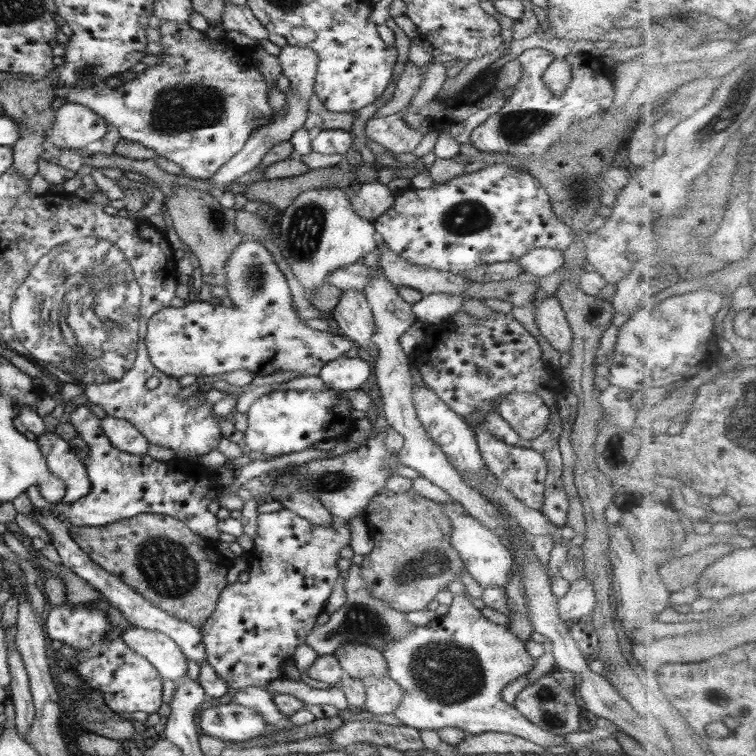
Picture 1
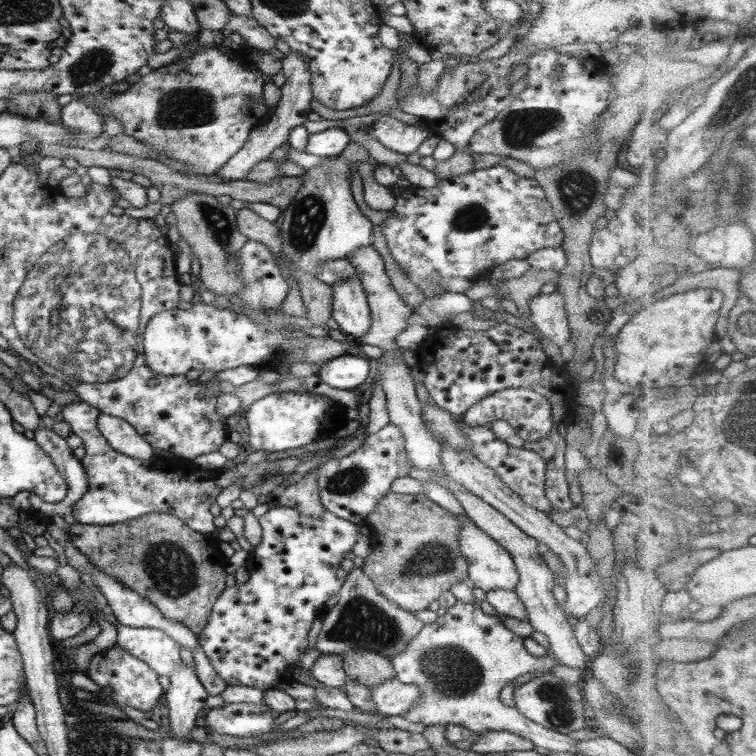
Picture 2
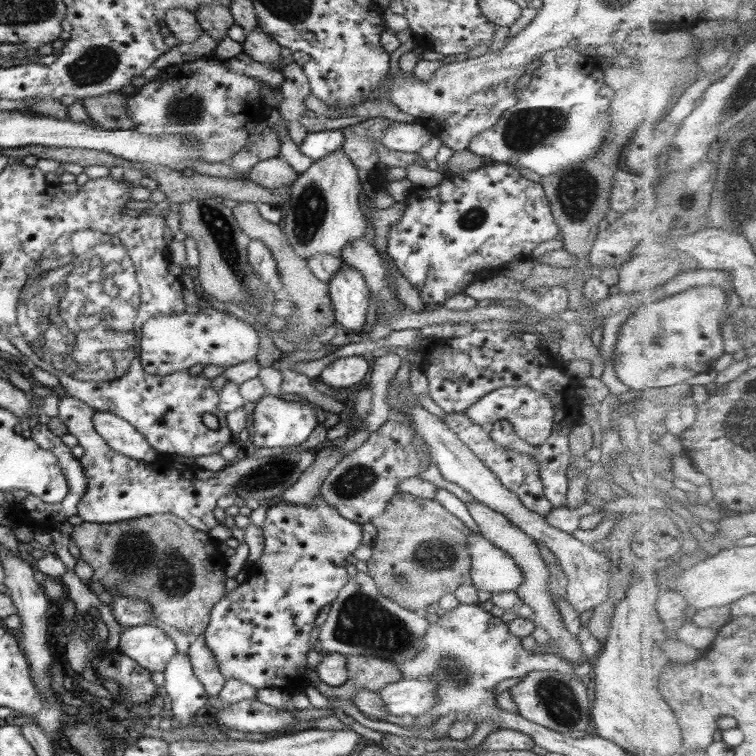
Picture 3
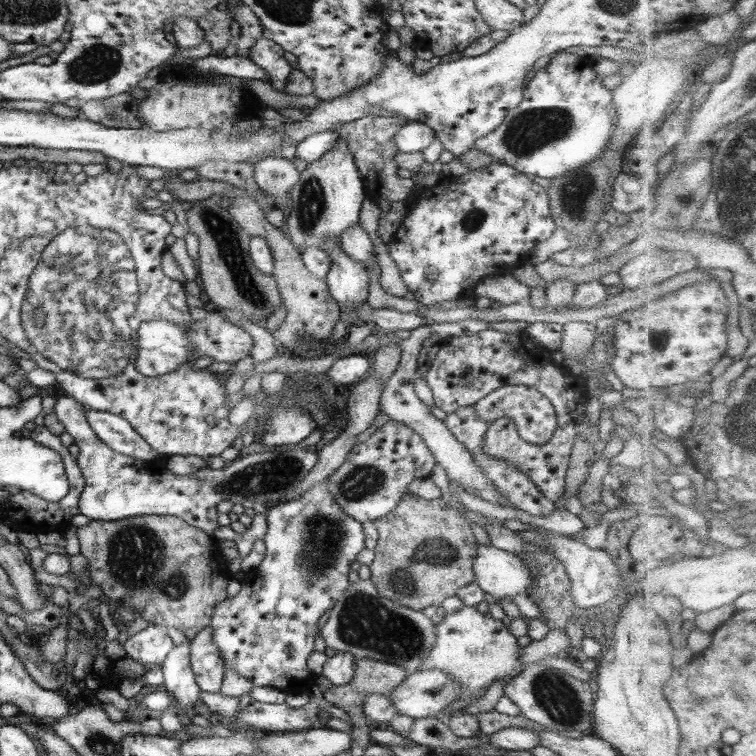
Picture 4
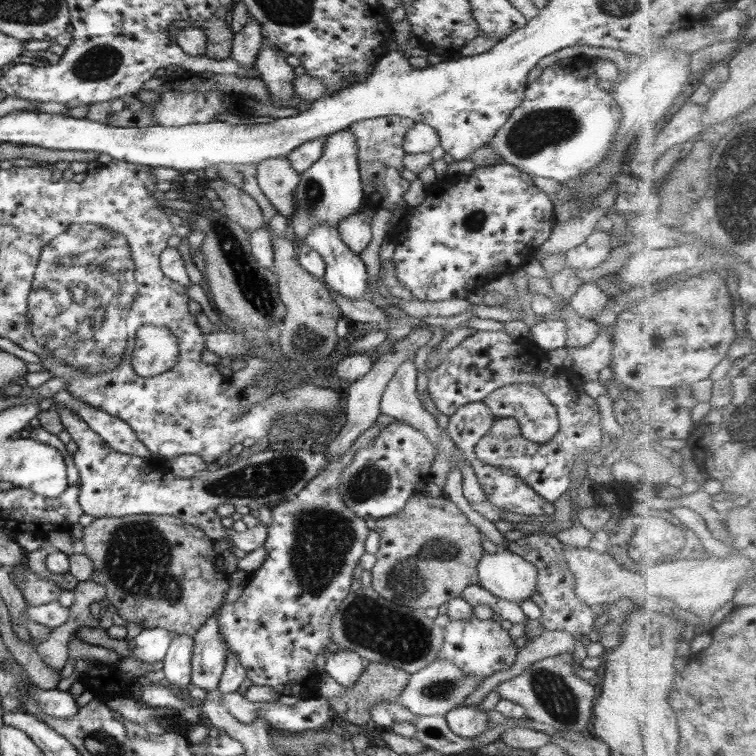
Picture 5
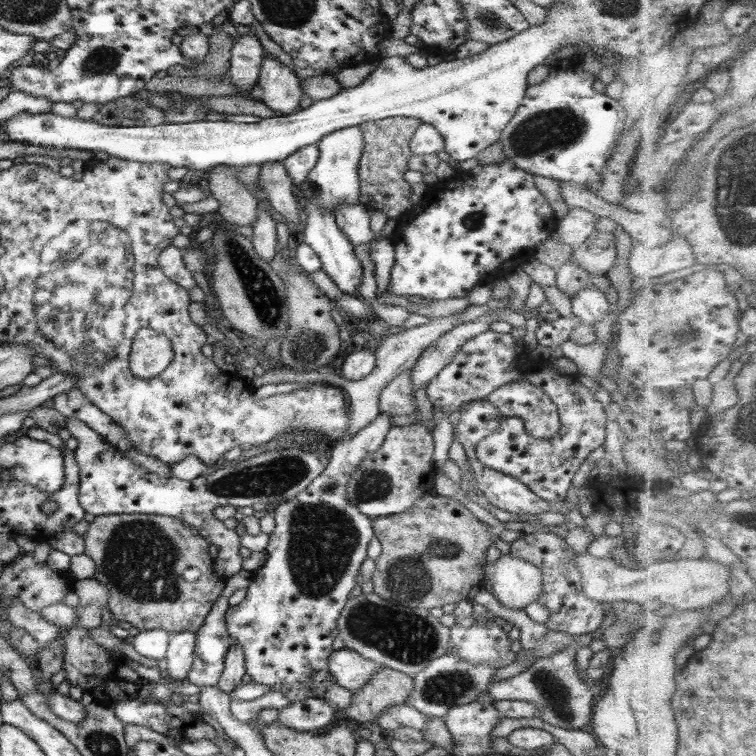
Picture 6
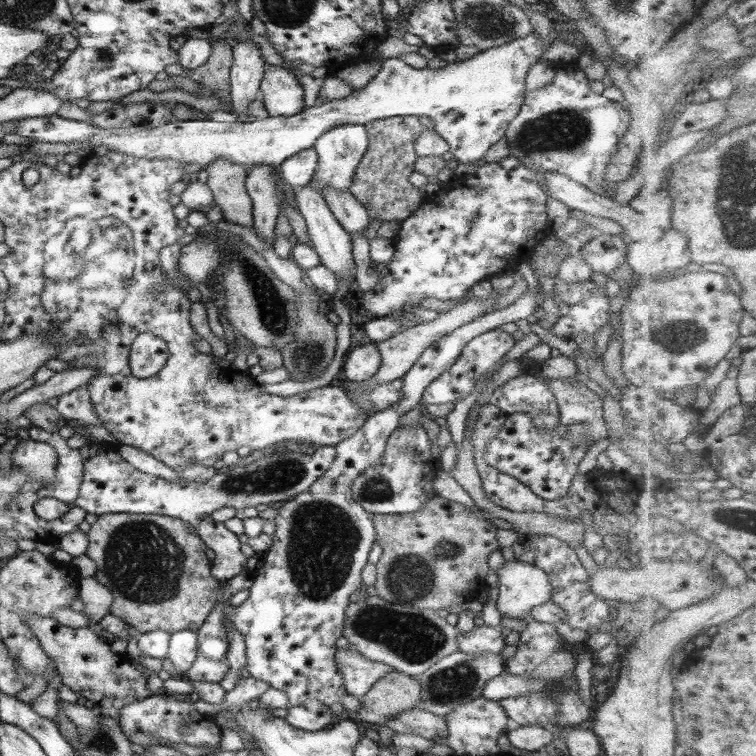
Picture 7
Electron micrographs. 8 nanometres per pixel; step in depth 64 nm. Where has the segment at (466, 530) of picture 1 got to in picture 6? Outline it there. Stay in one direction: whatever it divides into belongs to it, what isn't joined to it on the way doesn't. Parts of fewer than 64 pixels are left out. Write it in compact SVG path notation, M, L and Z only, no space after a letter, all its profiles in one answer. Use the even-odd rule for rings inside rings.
M504 554L500 559L485 562L484 583L492 583L492 593L500 604L523 609L536 602L543 593L542 571L525 560Z

